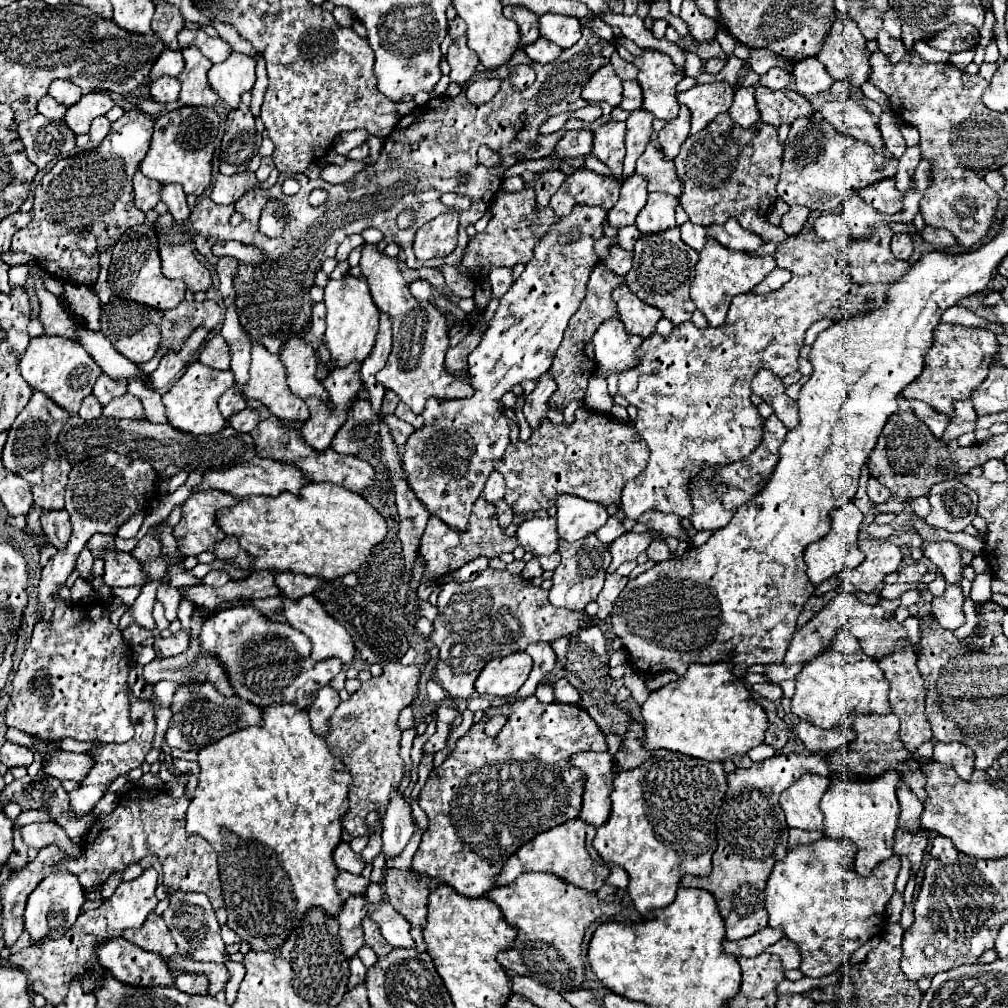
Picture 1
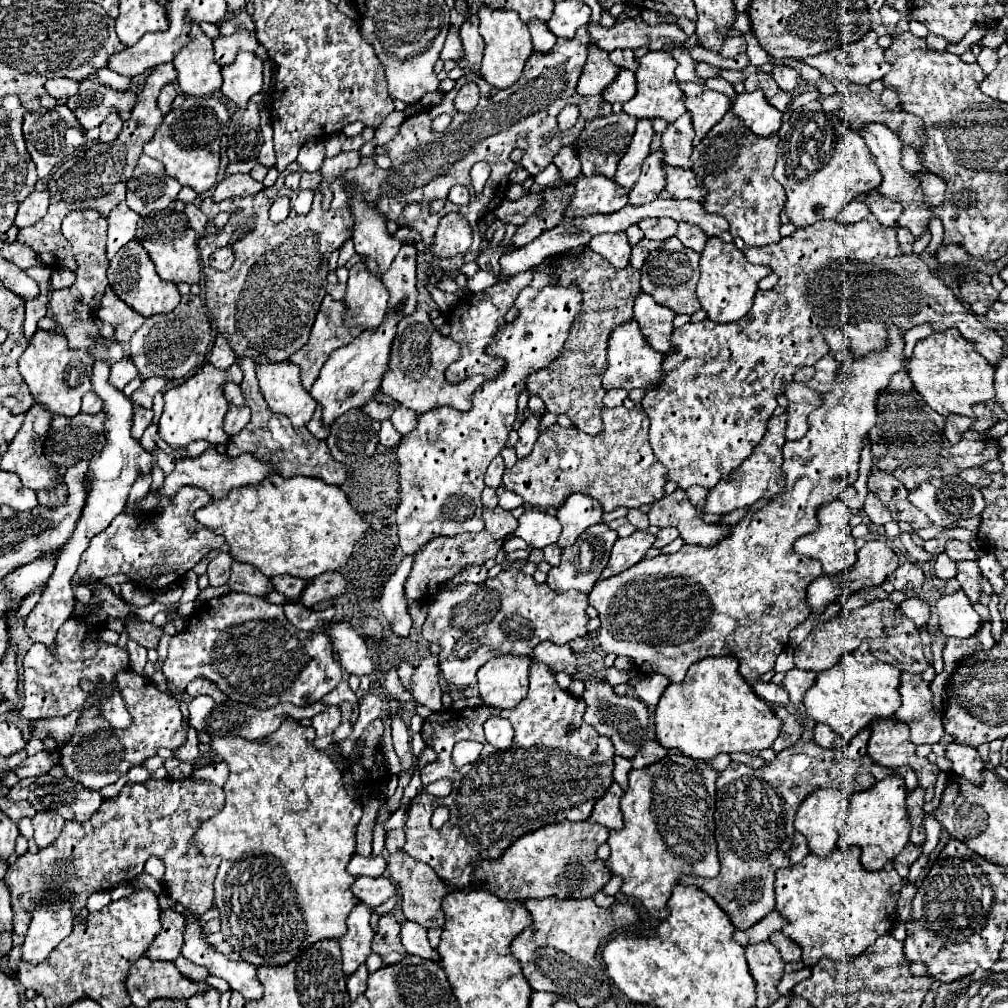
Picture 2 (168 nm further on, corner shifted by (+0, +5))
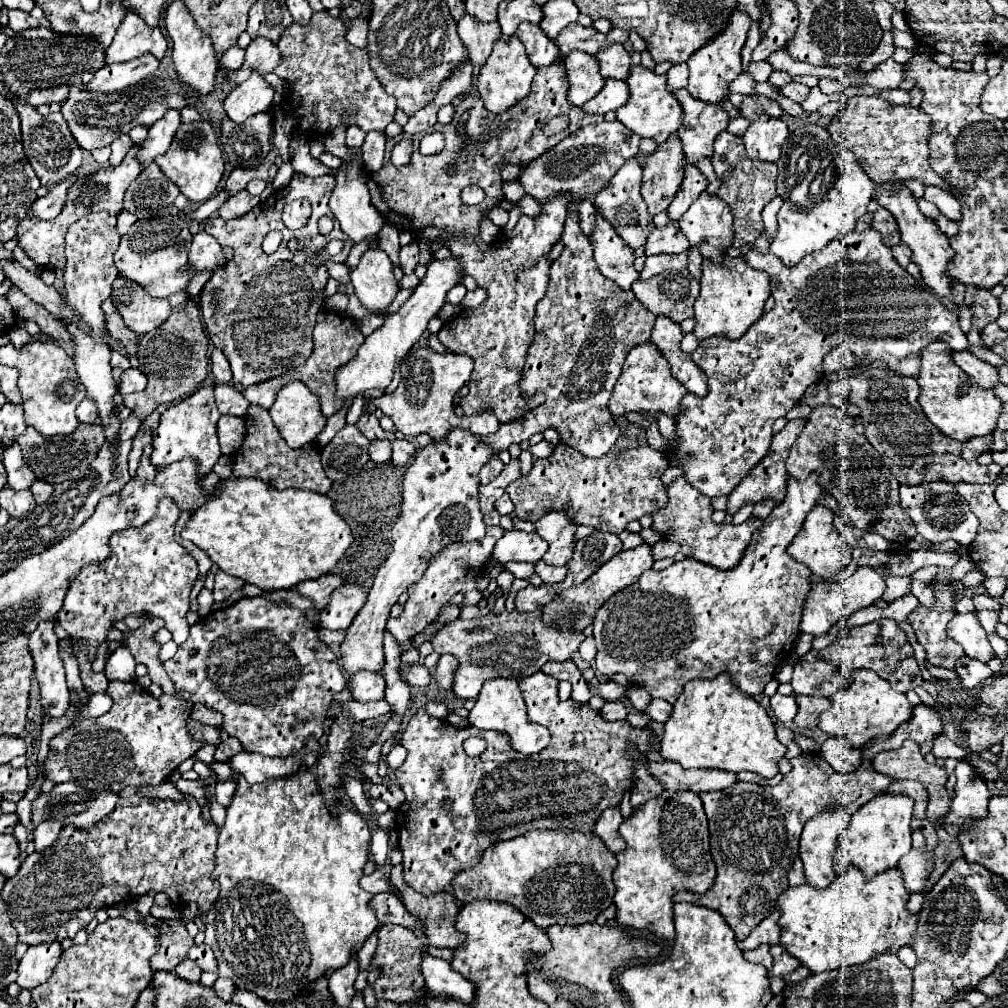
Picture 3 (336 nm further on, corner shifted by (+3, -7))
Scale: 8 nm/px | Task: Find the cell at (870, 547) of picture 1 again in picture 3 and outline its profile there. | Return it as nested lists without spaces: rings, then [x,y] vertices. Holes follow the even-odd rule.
[[[857,567],[855,573],[847,579],[833,581],[833,583],[815,583],[805,599],[803,607],[803,619],[801,619],[801,631],[811,635],[825,635],[829,627],[837,621],[847,619],[851,613],[873,605],[885,591],[885,579],[879,573],[877,567]]]

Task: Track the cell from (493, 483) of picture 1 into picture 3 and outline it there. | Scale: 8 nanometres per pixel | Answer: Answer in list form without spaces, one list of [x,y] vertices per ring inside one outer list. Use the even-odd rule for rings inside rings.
[[[495,455],[495,459],[491,459],[483,469],[481,469],[481,473],[479,473],[479,479],[481,479],[481,485],[487,485],[487,483],[491,483],[499,473],[501,473],[501,469],[503,469],[503,463],[501,463],[501,459]]]

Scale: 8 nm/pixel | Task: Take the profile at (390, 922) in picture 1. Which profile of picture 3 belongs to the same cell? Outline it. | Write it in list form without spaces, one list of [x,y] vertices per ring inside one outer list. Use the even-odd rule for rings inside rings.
[[[429,953],[421,959],[421,975],[425,977],[425,987],[441,997],[453,997],[469,1005],[473,1001],[473,983],[451,969],[449,961],[435,959]]]

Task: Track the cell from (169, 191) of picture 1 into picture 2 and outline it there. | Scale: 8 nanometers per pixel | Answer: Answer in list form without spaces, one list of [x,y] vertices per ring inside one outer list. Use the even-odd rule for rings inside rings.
[[[188,203],[184,213],[188,215],[190,227],[198,233],[198,237],[206,237],[206,223],[208,223],[208,217],[206,217],[194,203]]]

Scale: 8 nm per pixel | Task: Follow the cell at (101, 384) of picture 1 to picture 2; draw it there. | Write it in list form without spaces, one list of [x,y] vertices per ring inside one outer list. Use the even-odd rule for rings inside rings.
[[[124,357],[122,361],[118,361],[118,363],[112,365],[110,383],[114,383],[114,387],[118,387],[120,391],[122,391],[134,377],[138,377],[138,369],[136,369],[136,365],[132,363],[130,357]]]

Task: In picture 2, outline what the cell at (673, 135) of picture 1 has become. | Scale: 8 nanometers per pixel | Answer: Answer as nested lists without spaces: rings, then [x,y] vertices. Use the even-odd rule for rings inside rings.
[[[684,113],[678,121],[670,123],[666,133],[662,135],[662,149],[666,151],[666,165],[692,169],[692,139],[694,129],[690,127],[690,115]]]

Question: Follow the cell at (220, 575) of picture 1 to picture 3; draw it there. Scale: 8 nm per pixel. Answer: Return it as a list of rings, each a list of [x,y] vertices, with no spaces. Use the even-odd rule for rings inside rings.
[[[217,571],[217,573],[215,573],[213,597],[215,597],[215,601],[223,601],[223,599],[227,599],[235,589],[239,589],[239,587],[243,587],[243,585],[245,585],[243,579],[237,579],[237,577],[231,577],[231,575],[223,573],[223,571]]]

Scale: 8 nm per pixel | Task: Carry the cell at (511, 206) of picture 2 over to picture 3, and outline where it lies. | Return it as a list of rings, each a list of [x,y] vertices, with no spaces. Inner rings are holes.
[[[557,195],[555,199],[549,199],[547,203],[543,203],[543,211],[539,213],[539,219],[525,219],[523,215],[519,217],[517,225],[507,233],[505,241],[495,241],[487,253],[483,253],[475,243],[467,243],[467,241],[451,241],[451,253],[453,257],[457,257],[463,263],[463,269],[467,275],[471,275],[479,287],[485,287],[489,297],[485,303],[481,303],[475,309],[463,309],[457,317],[453,317],[451,321],[447,321],[441,331],[437,333],[439,341],[453,353],[465,353],[475,361],[475,367],[471,371],[471,379],[469,379],[469,393],[461,399],[461,409],[465,415],[473,415],[477,413],[481,407],[489,407],[493,409],[493,413],[497,415],[497,419],[501,423],[513,421],[517,417],[521,417],[525,411],[529,411],[531,407],[537,407],[539,403],[543,403],[543,395],[535,395],[531,401],[525,401],[521,397],[519,391],[519,377],[521,377],[521,369],[525,363],[525,355],[527,355],[527,347],[533,341],[535,335],[535,327],[533,327],[533,317],[535,317],[535,305],[543,299],[545,289],[547,289],[547,281],[549,281],[549,267],[551,263],[547,261],[547,253],[549,249],[555,245],[555,241],[559,241],[561,233],[563,233],[563,223],[567,219],[567,195]]]

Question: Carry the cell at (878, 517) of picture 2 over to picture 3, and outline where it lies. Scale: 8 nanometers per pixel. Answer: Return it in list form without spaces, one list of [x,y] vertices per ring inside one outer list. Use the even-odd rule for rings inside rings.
[[[861,531],[861,539],[863,539],[863,543],[869,549],[875,549],[875,551],[881,551],[881,549],[887,551],[887,549],[891,549],[891,543],[885,537],[881,537],[877,533],[871,533],[871,531]]]

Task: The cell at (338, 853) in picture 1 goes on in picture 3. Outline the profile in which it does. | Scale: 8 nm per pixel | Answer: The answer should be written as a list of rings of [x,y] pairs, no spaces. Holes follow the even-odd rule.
[[[375,869],[371,875],[365,875],[365,877],[359,881],[359,885],[361,885],[361,889],[365,889],[365,891],[369,891],[369,893],[373,893],[373,895],[375,895],[375,893],[393,891],[383,869]]]

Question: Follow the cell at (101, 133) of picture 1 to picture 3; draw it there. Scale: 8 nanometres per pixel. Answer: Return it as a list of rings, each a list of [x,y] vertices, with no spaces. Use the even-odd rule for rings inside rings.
[[[119,135],[119,137],[111,143],[111,157],[109,157],[109,163],[111,163],[111,165],[119,165],[131,145],[133,145],[133,141],[129,139],[129,135]]]

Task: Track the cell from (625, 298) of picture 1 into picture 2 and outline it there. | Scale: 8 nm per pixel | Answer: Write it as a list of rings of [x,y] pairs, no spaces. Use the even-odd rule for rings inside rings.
[[[642,293],[638,295],[636,303],[634,303],[634,317],[642,327],[642,333],[646,335],[648,343],[668,355],[672,349],[672,331],[674,331],[674,317],[676,313],[664,305],[658,305],[650,295]]]

